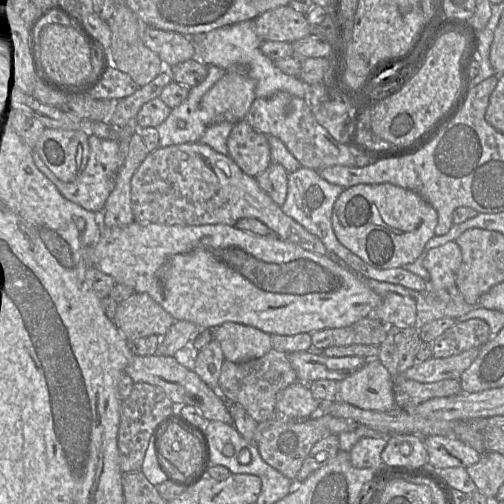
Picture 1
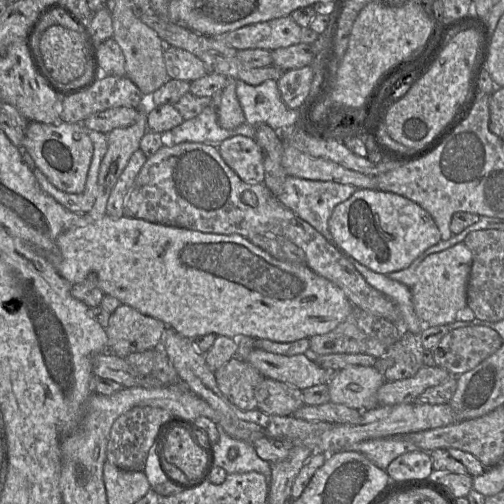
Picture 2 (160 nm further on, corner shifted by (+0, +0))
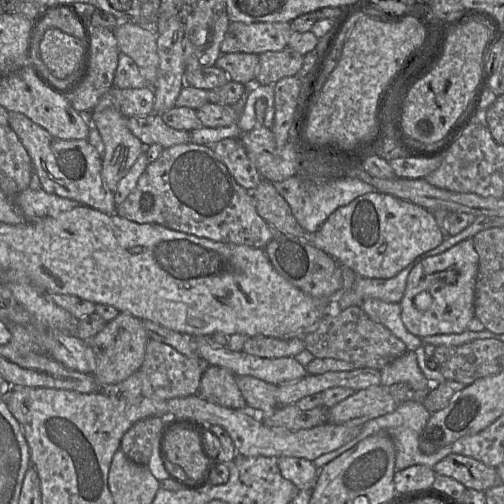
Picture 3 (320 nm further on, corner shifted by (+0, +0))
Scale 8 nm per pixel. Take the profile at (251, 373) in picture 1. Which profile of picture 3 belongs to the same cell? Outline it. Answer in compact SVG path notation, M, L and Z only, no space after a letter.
M207 366L197 394L203 399L230 409L244 409L247 403L236 383L237 376L219 366Z

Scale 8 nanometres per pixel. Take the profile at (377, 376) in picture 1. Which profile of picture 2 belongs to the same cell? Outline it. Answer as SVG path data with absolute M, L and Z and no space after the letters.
M348 366L332 374L328 382L330 402L360 411L376 408L379 406L377 392L384 383L384 374L373 366Z

